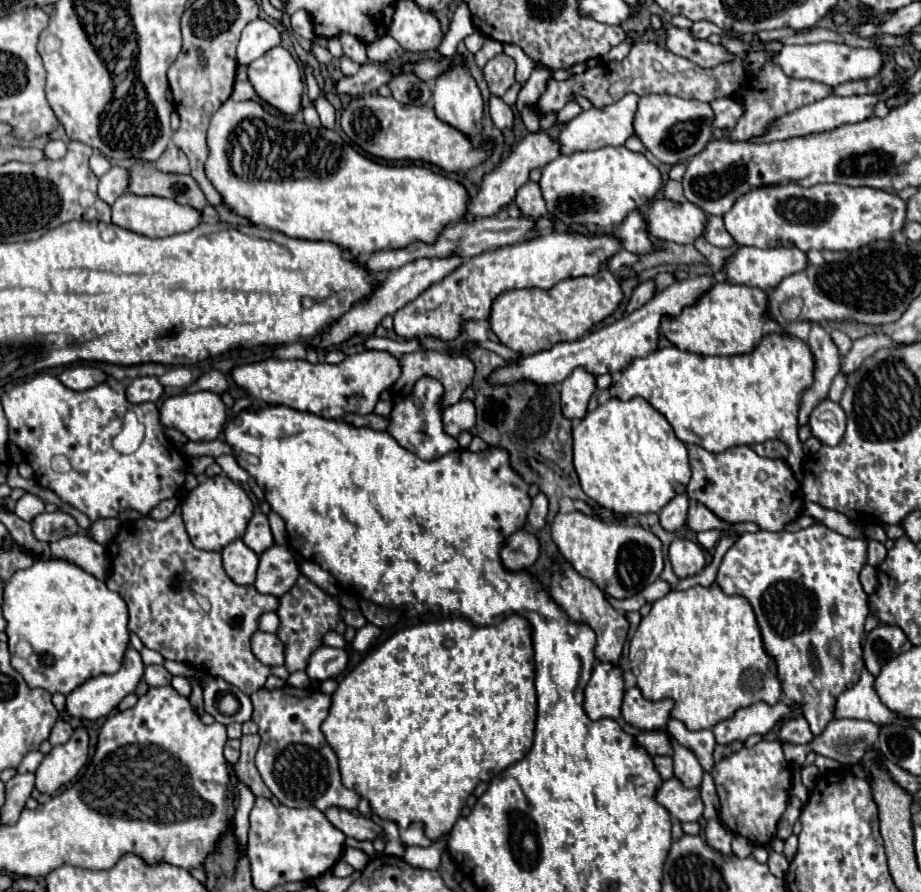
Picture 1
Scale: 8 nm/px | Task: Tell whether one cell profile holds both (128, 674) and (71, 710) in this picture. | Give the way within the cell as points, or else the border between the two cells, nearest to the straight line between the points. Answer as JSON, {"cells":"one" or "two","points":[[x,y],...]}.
{"cells":"one","points":[[87,692]]}

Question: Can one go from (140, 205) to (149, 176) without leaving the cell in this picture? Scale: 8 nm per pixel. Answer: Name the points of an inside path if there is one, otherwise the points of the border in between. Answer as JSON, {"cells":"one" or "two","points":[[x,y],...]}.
{"cells":"two","points":[[129,193],[140,196],[161,196],[162,198],[176,200],[180,204],[189,204],[196,208],[196,210],[201,211]]}

